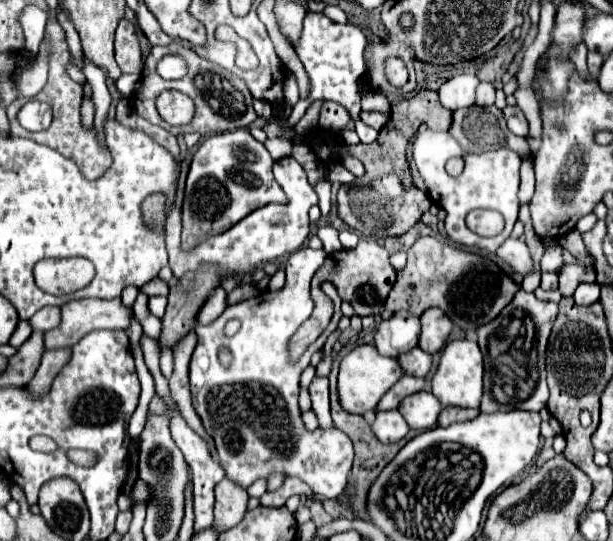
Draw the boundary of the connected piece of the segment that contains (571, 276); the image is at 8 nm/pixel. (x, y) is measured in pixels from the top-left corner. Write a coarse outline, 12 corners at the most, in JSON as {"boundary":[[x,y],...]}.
{"boundary":[[563,266],[559,292],[571,296],[581,282],[595,282],[595,268]]}

